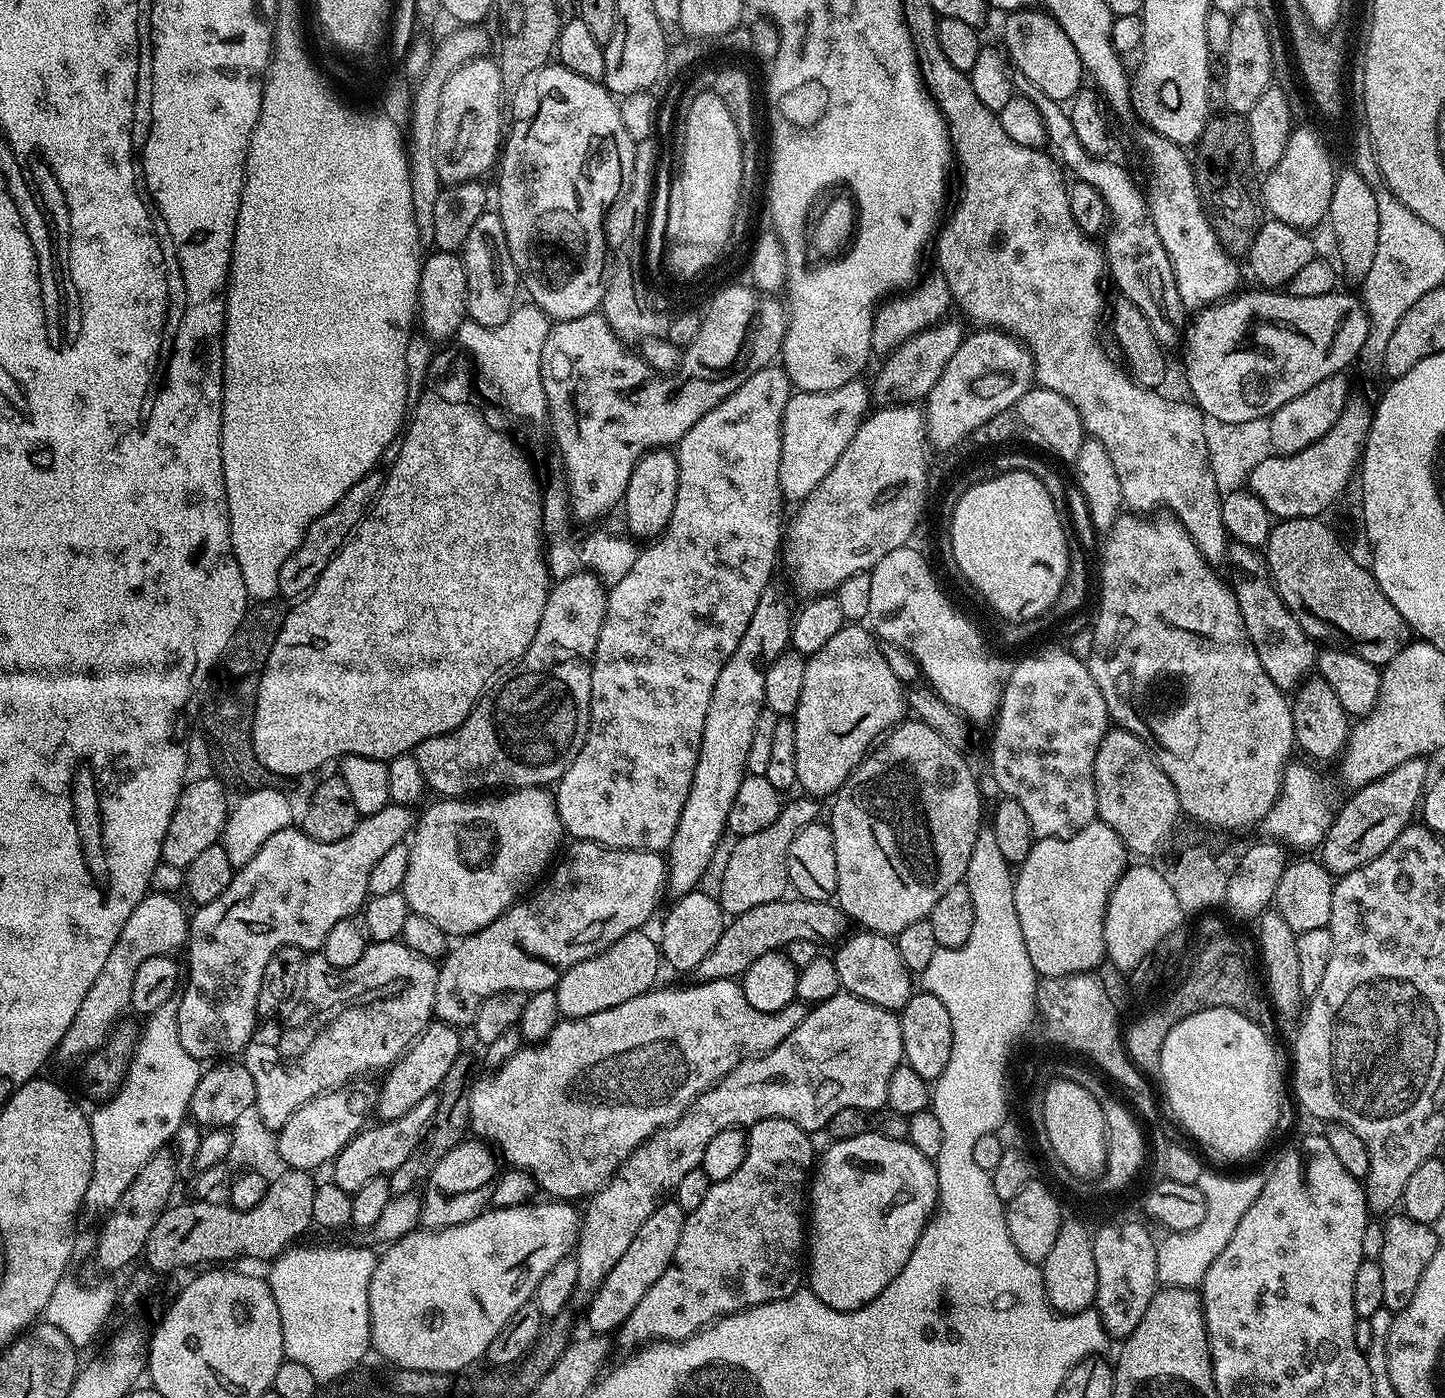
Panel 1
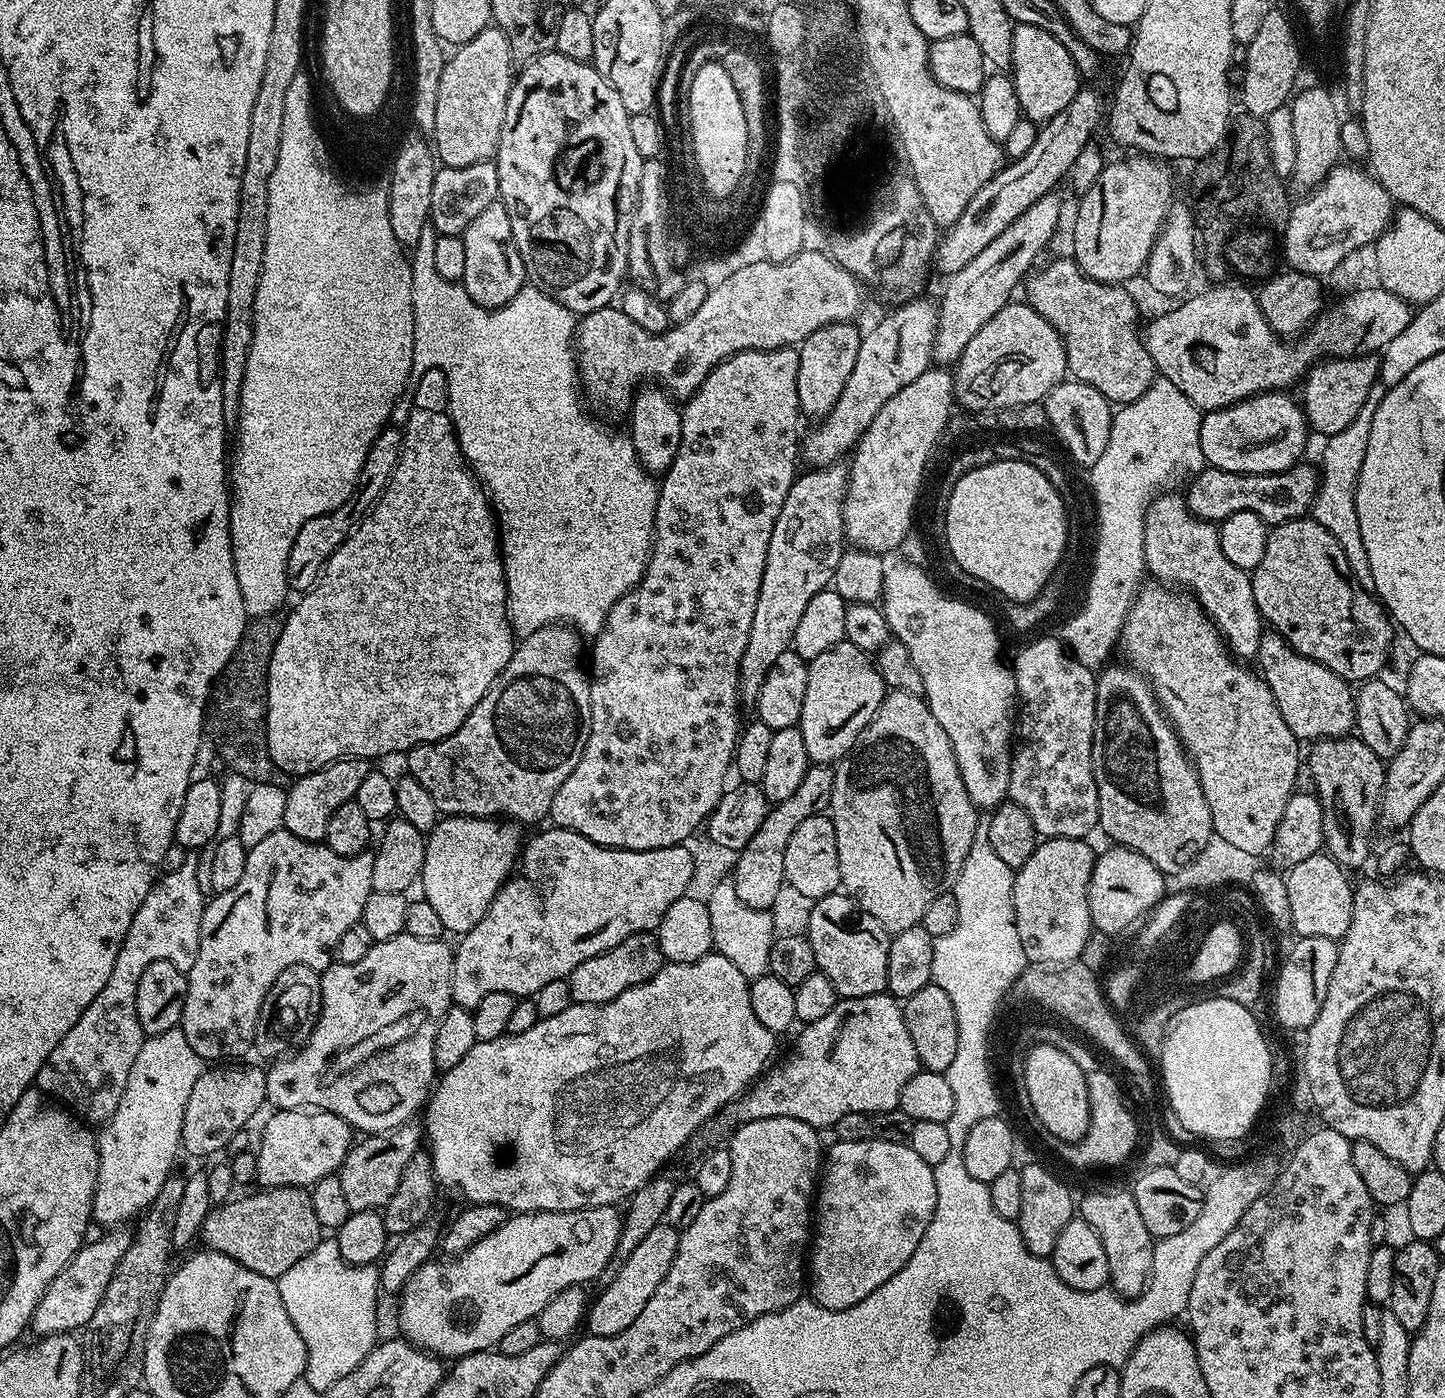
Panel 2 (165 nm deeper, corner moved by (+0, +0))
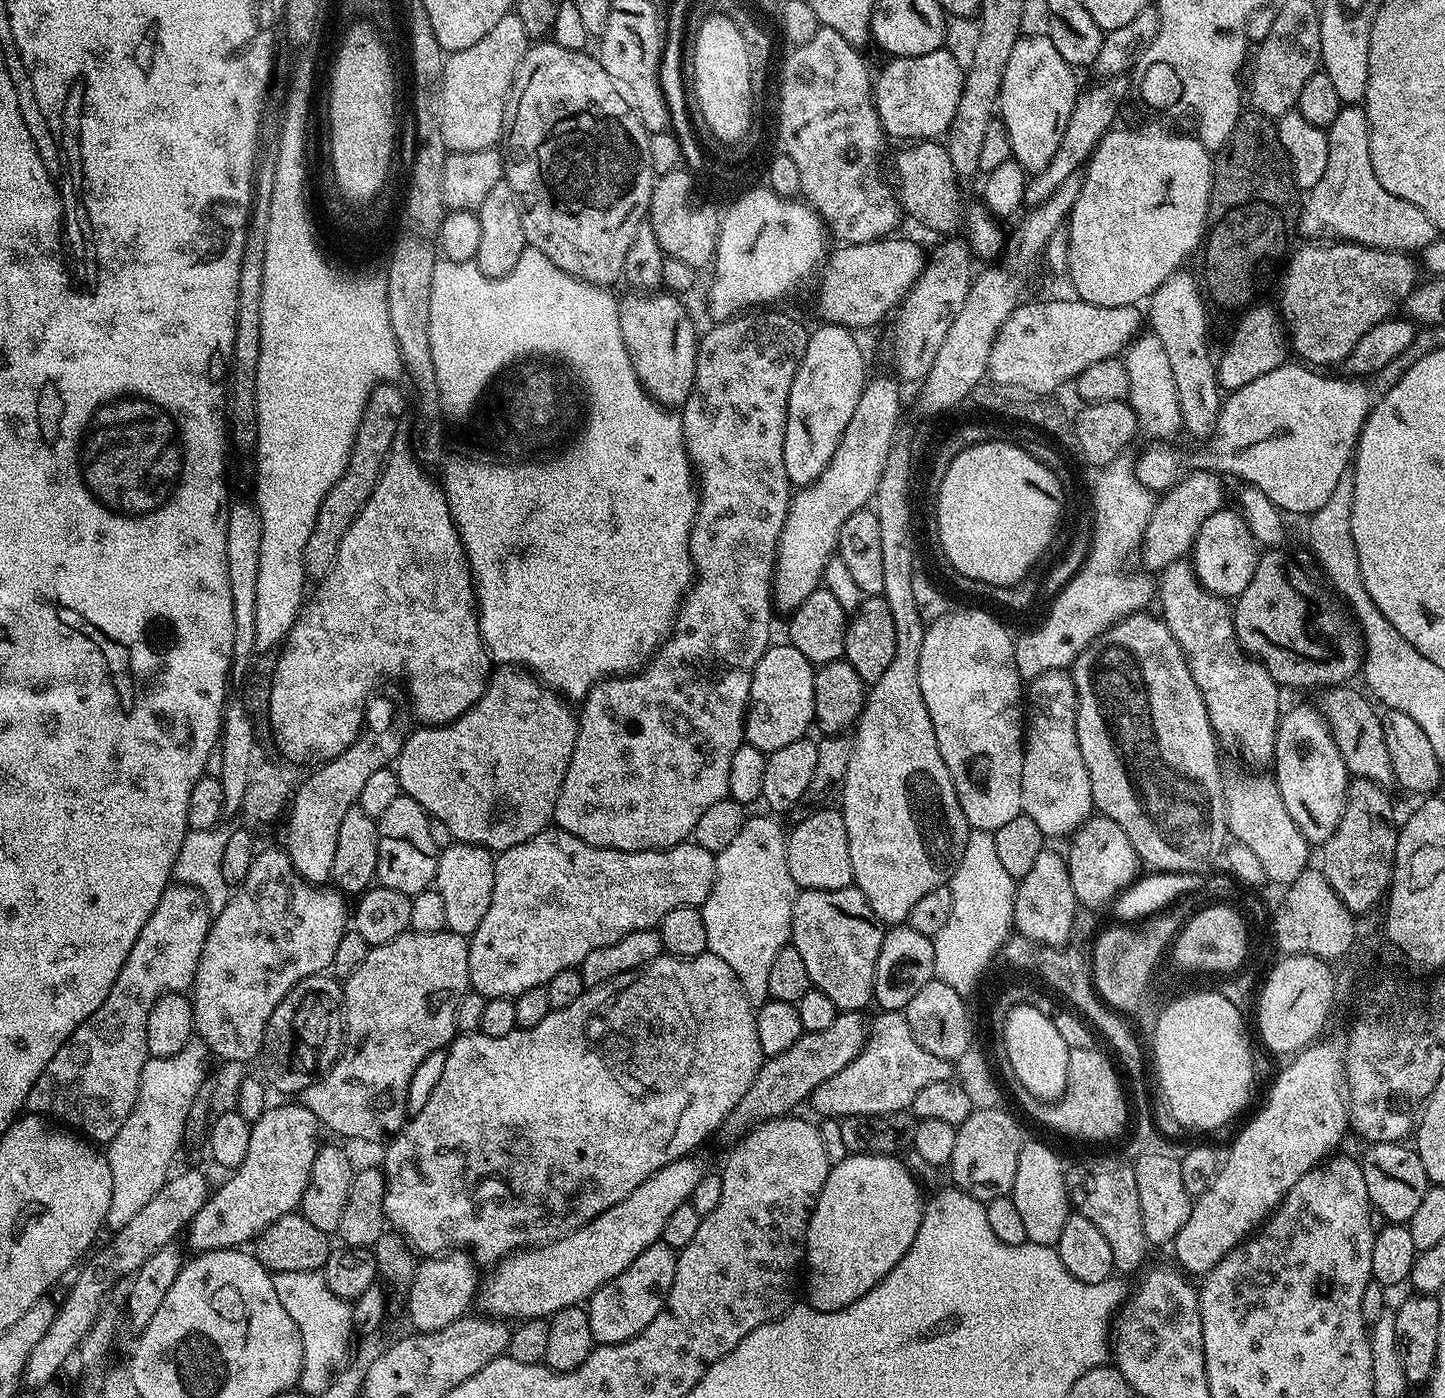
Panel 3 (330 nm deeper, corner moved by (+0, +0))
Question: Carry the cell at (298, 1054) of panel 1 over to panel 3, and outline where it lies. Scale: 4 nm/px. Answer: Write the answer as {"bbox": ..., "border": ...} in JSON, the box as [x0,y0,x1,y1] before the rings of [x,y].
{"bbox":[299,930,470,1140],"border":[[[411,930],[403,932],[398,938],[394,938],[385,944],[377,944],[369,947],[366,958],[351,973],[342,984],[344,990],[344,1003],[342,1005],[342,1024],[347,1029],[346,1035],[342,1040],[342,1051],[337,1055],[336,1060],[331,1066],[317,1078],[306,1090],[299,1093],[299,1103],[303,1104],[310,1114],[314,1114],[325,1129],[337,1132],[340,1136],[349,1136],[352,1140],[384,1140],[396,1135],[404,1127],[409,1119],[407,1110],[407,1092],[410,1090],[410,1082],[414,1077],[414,1072],[418,1066],[422,1065],[428,1055],[434,1054],[440,1049],[447,1049],[457,1035],[456,1031],[456,1003],[460,997],[465,996],[470,991],[468,982],[468,940],[465,937],[454,934],[447,930],[435,932],[434,934],[422,934]]]}

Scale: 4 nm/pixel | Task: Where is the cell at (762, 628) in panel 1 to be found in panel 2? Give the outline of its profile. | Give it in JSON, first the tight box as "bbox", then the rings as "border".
{"bbox":[738,463,848,706],"border":[[[843,463],[825,464],[813,467],[812,472],[797,475],[790,486],[790,494],[786,502],[782,502],[782,510],[778,514],[778,522],[774,522],[774,530],[770,534],[770,546],[766,554],[766,566],[762,574],[762,586],[758,594],[758,607],[754,610],[754,623],[750,626],[750,638],[746,641],[746,654],[742,654],[740,663],[740,682],[738,696],[748,706],[755,705],[758,690],[770,674],[770,666],[778,659],[778,654],[789,651],[792,647],[794,629],[798,626],[810,598],[818,594],[832,583],[834,566],[838,566],[838,558],[846,551],[844,539],[844,495],[848,492],[848,469]]]}

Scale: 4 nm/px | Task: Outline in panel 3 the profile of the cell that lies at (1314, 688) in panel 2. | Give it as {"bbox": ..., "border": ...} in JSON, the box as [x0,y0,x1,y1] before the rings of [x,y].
{"bbox":[1322,686,1394,786],"border":[[[1332,686],[1325,691],[1328,693],[1324,696],[1324,708],[1322,707],[1324,722],[1332,731],[1340,756],[1353,777],[1373,780],[1381,786],[1388,786],[1388,783],[1391,785],[1394,777],[1390,750],[1386,750],[1386,734],[1380,721],[1381,713],[1376,712],[1377,705],[1363,691],[1355,692],[1348,687],[1352,686]]]}

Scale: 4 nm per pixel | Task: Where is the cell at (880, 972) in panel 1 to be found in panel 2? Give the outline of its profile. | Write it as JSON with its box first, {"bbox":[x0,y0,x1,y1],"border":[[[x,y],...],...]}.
{"bbox":[807,890,890,1000],"border":[[[837,890],[815,901],[807,937],[813,946],[816,967],[830,978],[837,997],[857,1000],[887,989],[890,934],[880,925],[878,918],[866,914],[866,910],[862,910],[851,896]]]}

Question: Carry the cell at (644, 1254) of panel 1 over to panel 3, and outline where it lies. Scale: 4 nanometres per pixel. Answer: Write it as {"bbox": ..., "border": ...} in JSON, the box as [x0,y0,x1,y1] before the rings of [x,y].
{"bbox":[587,1242,677,1344],"border":[[[657,1242],[646,1246],[622,1274],[618,1274],[610,1282],[606,1282],[587,1301],[588,1317],[593,1341],[601,1344],[621,1344],[634,1338],[664,1308],[666,1298],[670,1294],[670,1286],[674,1286],[674,1270],[676,1269],[677,1249]]]}

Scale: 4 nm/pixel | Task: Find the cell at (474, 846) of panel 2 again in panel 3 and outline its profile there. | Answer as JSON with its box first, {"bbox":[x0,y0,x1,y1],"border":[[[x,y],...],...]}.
{"bbox":[434,842,496,937],"border":[[[453,842],[439,853],[439,857],[434,887],[442,894],[442,902],[446,906],[447,931],[471,937],[472,932],[478,930],[478,922],[486,918],[486,910],[490,910],[496,869],[493,853],[476,844]]]}

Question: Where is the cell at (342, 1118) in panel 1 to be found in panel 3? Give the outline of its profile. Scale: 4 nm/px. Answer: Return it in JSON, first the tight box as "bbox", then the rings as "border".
{"bbox":[186,1102,322,1254],"border":[[[293,1102],[293,1104],[280,1104],[277,1108],[273,1106],[265,1107],[264,1111],[260,1113],[260,1117],[257,1121],[251,1123],[252,1133],[250,1134],[250,1150],[246,1150],[246,1159],[242,1162],[242,1166],[238,1166],[229,1176],[228,1181],[221,1186],[220,1189],[213,1191],[205,1200],[202,1210],[198,1210],[198,1214],[194,1214],[192,1223],[188,1225],[186,1229],[186,1235],[188,1235],[188,1244],[193,1249],[193,1253],[199,1254],[202,1252],[212,1252],[216,1248],[240,1248],[249,1240],[249,1242],[255,1241],[259,1237],[260,1233],[264,1229],[268,1228],[278,1218],[282,1218],[287,1212],[294,1212],[299,1209],[300,1199],[302,1194],[306,1190],[306,1186],[310,1182],[310,1166],[314,1166],[314,1158],[316,1157],[316,1151],[322,1146],[322,1139],[320,1140],[320,1132],[322,1133],[322,1125],[319,1120],[316,1119],[314,1114],[310,1114],[310,1110],[306,1110],[303,1104],[299,1102]]]}

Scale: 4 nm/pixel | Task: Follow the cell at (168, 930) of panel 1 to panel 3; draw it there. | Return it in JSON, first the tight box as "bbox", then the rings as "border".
{"bbox":[26,883,213,1144],"border":[[[169,883],[162,898],[158,898],[158,906],[154,906],[154,914],[146,918],[146,926],[130,946],[106,1002],[68,1036],[58,1054],[46,1062],[46,1070],[38,1074],[38,1082],[30,1086],[26,1105],[29,1113],[70,1124],[98,1144],[113,1140],[126,1118],[130,1118],[130,1110],[134,1110],[142,1070],[150,1058],[146,1046],[150,1010],[164,993],[184,992],[196,983],[202,946],[206,946],[208,925],[213,919],[206,898],[194,886]]]}

